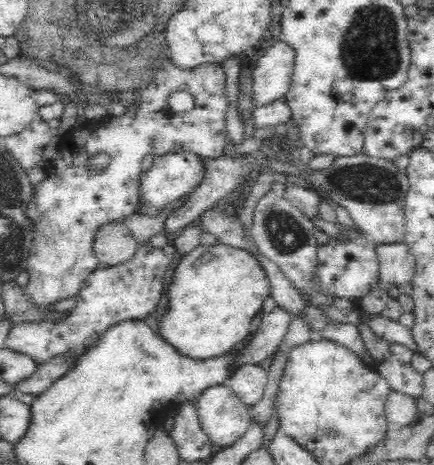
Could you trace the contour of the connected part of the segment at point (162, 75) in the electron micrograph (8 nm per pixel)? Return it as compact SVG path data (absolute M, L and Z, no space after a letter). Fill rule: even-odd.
M165 52L164 55L161 56L161 63L157 64L156 69L150 73L150 77L145 83L142 83L140 87L131 91L132 98L136 101L136 107L132 107L132 109L126 109L126 113L124 115L120 115L119 117L112 116L111 114L106 114L104 117L101 118L93 118L88 121L84 122L82 128L79 126L74 127L70 131L66 132L62 137L57 137L55 140L56 151L59 153L55 158L56 159L47 159L42 163L42 167L45 173L45 179L41 181L36 186L36 211L40 213L40 217L38 217L38 221L36 221L35 232L33 232L33 239L31 241L31 250L30 250L30 257L28 258L28 265L26 266L26 270L29 274L29 281L28 285L22 288L22 292L28 298L28 301L36 304L37 306L50 306L56 301L61 301L63 298L73 297L80 291L80 287L88 277L92 271L96 268L100 267L101 265L95 260L95 252L93 251L93 245L95 240L96 232L102 226L106 224L124 224L125 219L138 211L138 203L139 203L139 184L138 181L140 176L140 163L143 157L152 156L154 159L156 156L163 156L167 153L176 153L178 151L186 150L186 151L194 151L198 155L202 157L211 157L211 158L219 158L222 156L222 149L225 147L225 122L224 122L224 112L228 108L227 100L225 97L225 88L226 88L226 79L225 79L225 72L223 68L218 63L206 63L201 64L193 69L184 69L178 67L178 65L174 64L172 60L170 60L168 52ZM174 91L188 91L193 98L194 98L194 109L190 114L182 115L181 113L174 112L168 106L168 95L172 95ZM96 154L106 154L109 159L109 164L104 171L100 173L92 174L92 172L88 172L86 170L86 159L90 157L90 155Z

